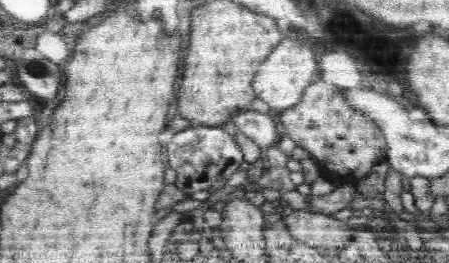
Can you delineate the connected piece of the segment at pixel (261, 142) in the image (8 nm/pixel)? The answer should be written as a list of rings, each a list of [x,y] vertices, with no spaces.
[[[247,111],[239,114],[232,122],[238,132],[248,136],[262,150],[272,144],[279,144],[281,136],[277,133],[275,120],[269,114]]]

